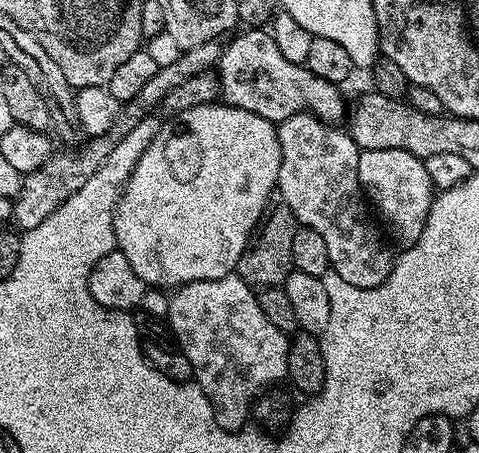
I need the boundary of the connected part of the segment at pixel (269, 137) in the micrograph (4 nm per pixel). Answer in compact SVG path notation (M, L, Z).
M213 102L202 106L194 106L190 110L182 110L167 122L161 123L160 132L152 139L150 146L146 146L142 158L138 158L130 178L124 184L124 192L116 203L114 234L116 235L118 251L126 254L126 262L130 262L134 274L138 274L138 278L142 278L145 286L161 290L175 290L182 284L233 275L238 258L242 258L242 254L248 245L248 239L256 231L261 216L264 215L270 201L273 199L271 196L274 196L277 191L280 167L282 166L282 150L276 133L277 125L273 121L262 118L258 114L250 114L250 110L235 108L223 102Z

